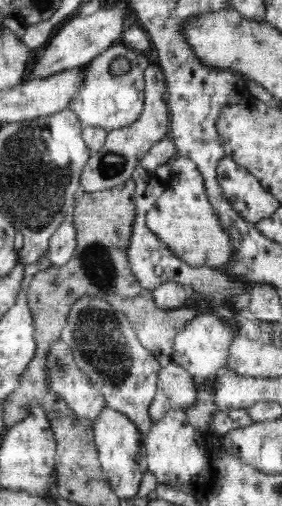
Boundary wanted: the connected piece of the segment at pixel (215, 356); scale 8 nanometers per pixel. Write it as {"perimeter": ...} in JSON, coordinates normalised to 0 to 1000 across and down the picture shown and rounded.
{"perimeter":[[[716,619],[674,628],[621,666],[610,715],[645,723],[688,749],[730,751],[791,735],[812,715],[816,684],[833,664],[830,640],[766,619]]]}

